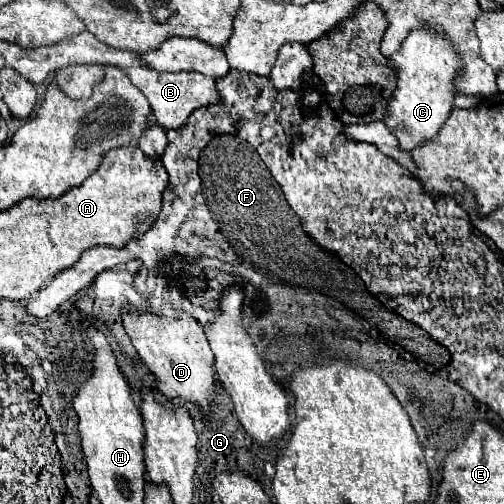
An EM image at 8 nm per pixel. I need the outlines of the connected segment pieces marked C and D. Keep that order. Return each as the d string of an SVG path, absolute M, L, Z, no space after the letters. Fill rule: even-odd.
M415 28L403 40L401 48L389 56L391 64L399 70L399 82L383 122L395 132L405 150L413 150L431 140L453 110L453 100L457 96L455 82L463 70L463 56L451 44L453 42L439 30Z
M163 302L163 314L139 308L123 312L121 318L139 358L157 376L157 386L165 398L197 402L201 404L203 414L209 414L215 398L215 366L203 326L195 318L175 318L175 308L169 302Z

